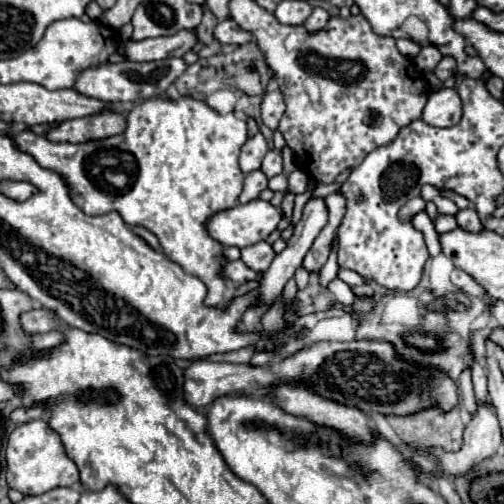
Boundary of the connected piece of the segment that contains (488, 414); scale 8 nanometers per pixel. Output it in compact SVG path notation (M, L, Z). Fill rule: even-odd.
M477 401L477 411L465 425L465 443L461 451L447 453L443 449L435 449L433 453L439 459L441 469L459 475L481 459L495 455L501 443L503 435L499 419L495 415L495 407L491 407L491 401Z

